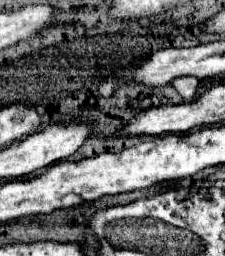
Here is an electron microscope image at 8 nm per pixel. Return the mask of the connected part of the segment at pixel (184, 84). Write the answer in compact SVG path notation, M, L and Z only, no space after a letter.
M183 76L183 78L173 78L169 82L183 98L183 102L191 102L191 100L197 100L199 94L197 94L197 80L191 78L191 76Z

